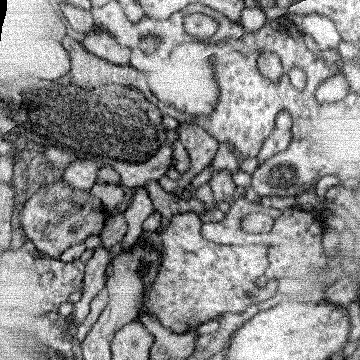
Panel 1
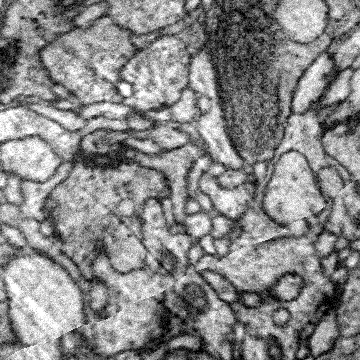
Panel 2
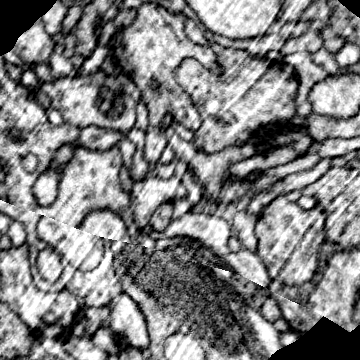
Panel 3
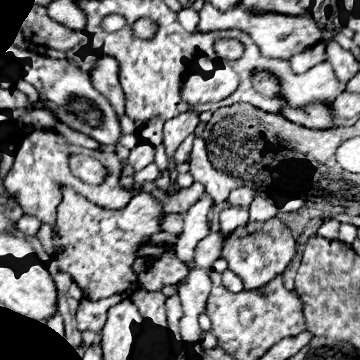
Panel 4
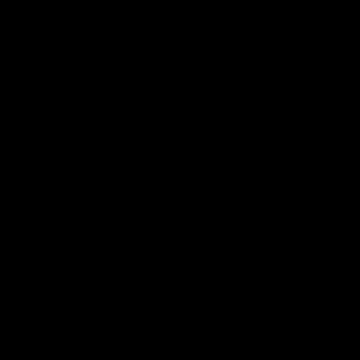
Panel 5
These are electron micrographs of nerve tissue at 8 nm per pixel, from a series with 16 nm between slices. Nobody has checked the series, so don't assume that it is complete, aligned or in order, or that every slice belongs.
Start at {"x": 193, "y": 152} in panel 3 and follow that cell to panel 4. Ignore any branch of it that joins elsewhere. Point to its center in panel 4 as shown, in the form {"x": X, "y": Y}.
{"x": 179, "y": 202}

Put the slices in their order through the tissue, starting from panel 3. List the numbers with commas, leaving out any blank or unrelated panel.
3, 2, 1, 4

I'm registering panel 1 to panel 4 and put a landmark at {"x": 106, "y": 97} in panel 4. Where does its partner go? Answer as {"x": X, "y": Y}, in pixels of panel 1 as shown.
{"x": 275, "y": 151}

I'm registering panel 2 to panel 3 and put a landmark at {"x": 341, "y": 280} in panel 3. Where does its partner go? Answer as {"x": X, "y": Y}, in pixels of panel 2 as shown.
{"x": 148, "y": 17}

